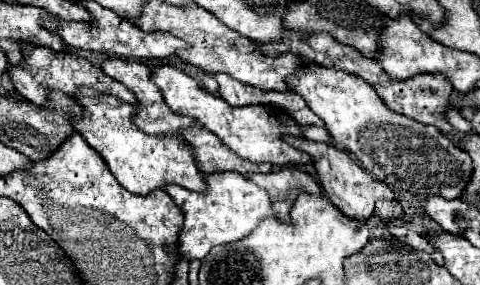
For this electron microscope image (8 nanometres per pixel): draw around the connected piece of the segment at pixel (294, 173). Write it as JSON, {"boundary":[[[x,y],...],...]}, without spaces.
{"boundary":[[[292,167],[278,169],[272,173],[266,173],[266,175],[250,173],[250,175],[246,175],[246,179],[256,183],[258,187],[262,187],[268,193],[274,215],[280,221],[290,221],[290,207],[298,193],[302,193],[302,191],[314,193],[314,195],[320,193],[320,185],[314,181],[312,175],[308,175],[306,171],[300,171],[300,169],[292,169]]]}

